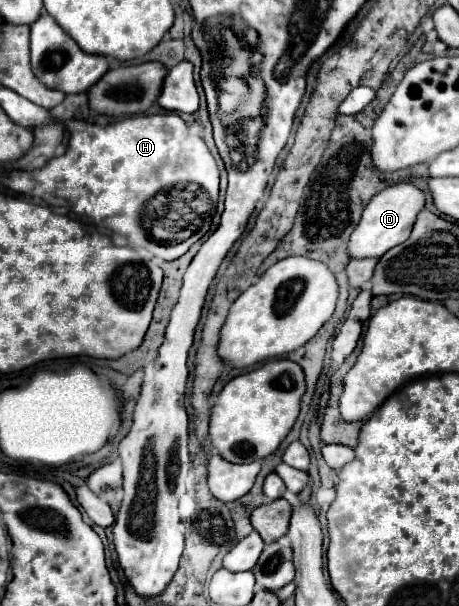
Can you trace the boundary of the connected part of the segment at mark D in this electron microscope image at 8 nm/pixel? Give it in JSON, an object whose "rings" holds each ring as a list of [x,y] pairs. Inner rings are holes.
{"rings":[[[396,183],[380,191],[372,197],[372,201],[366,205],[362,219],[358,227],[352,231],[348,241],[348,257],[350,259],[368,259],[368,257],[382,257],[388,249],[396,247],[398,243],[404,243],[410,233],[416,215],[424,209],[424,193],[410,185],[410,183]]]}

